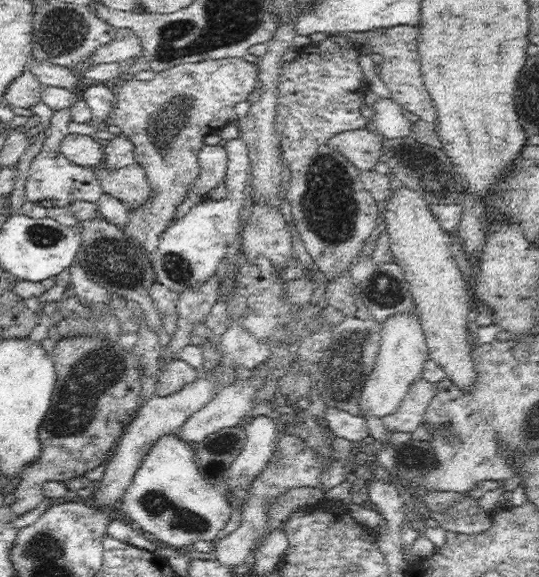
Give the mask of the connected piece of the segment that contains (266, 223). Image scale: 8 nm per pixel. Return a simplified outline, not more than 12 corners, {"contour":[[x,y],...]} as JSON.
{"contour":[[254,204],[239,240],[247,262],[267,258],[274,270],[294,254],[280,210]]}

